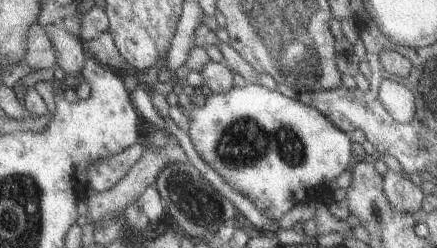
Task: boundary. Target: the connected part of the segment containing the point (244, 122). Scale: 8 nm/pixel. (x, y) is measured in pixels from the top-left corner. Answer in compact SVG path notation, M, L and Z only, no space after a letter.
M248 84L245 86L231 86L227 92L206 92L205 102L202 106L196 106L189 100L189 96L184 93L178 95L177 106L184 109L184 114L188 115L188 130L187 136L193 144L193 149L196 154L213 170L222 180L230 187L232 191L236 190L238 194L243 195L245 198L254 204L256 210L265 213L268 219L278 220L284 214L286 214L294 205L296 200L305 201L309 199L314 190L319 190L319 186L327 188L328 183L337 178L342 172L348 170L352 163L351 156L351 142L350 132L341 131L335 128L329 118L325 118L323 114L319 114L315 108L303 104L303 102L297 101L292 96L283 95L278 90L269 91L267 88L260 86L259 84Z

